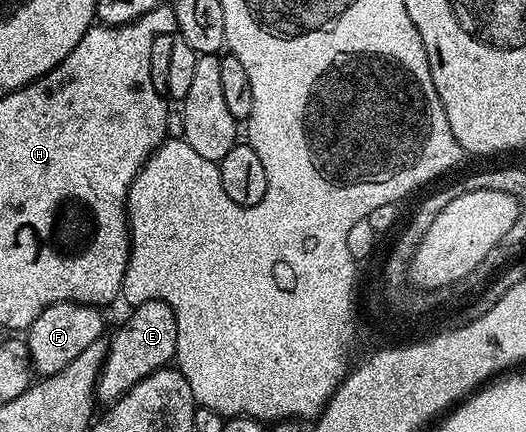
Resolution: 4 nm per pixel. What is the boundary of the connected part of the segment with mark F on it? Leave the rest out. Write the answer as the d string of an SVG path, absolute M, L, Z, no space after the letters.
M61 301L43 311L31 323L24 337L33 372L39 378L56 375L56 371L64 371L64 367L84 351L84 347L92 347L92 343L103 340L106 321L102 313L97 305L81 305L75 301Z

